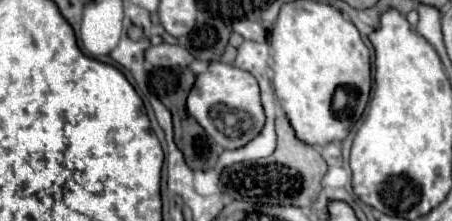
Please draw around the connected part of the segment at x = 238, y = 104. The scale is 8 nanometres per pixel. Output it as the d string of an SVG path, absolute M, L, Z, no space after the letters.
M210 62L206 72L196 76L196 82L186 100L186 110L206 130L206 134L226 150L244 146L264 126L264 110L260 106L256 78L246 70L224 62Z

